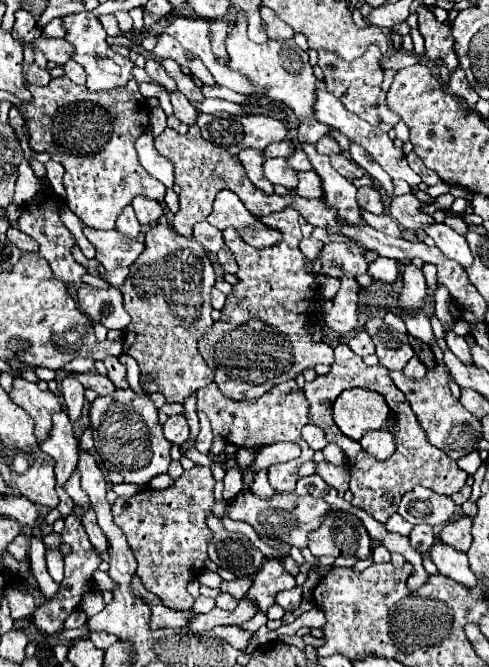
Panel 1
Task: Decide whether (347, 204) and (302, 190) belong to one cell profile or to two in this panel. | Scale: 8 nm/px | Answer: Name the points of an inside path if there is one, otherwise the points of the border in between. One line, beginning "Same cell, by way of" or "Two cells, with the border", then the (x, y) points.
Two cells, with the border (312, 169), (315, 171), (315, 174), (317, 174), (317, 176), (320, 178), (322, 188), (322, 198), (320, 199)

